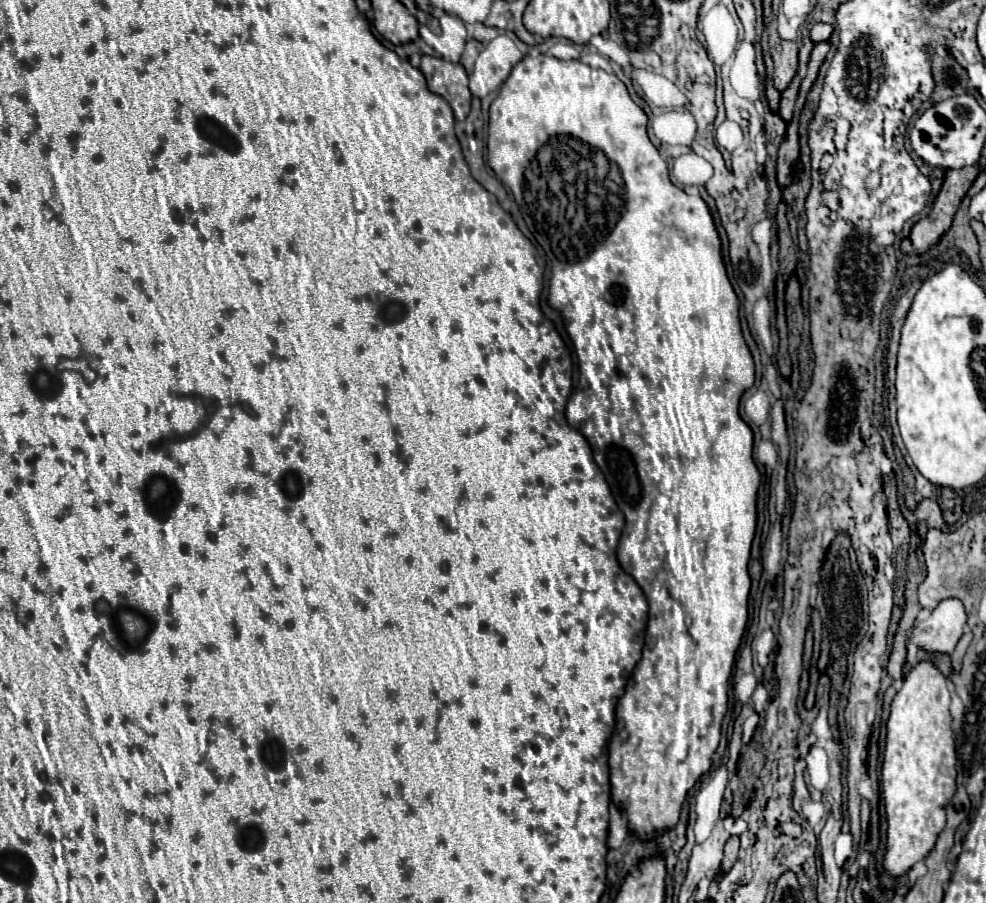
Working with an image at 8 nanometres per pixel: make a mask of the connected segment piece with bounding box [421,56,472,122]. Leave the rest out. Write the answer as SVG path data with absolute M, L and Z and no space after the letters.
M437 56L421 58L421 72L427 78L427 86L433 94L443 96L451 108L454 117L461 122L471 109L472 94L467 88L467 74L461 64Z

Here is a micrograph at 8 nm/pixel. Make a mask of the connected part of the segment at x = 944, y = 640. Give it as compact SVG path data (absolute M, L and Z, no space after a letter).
M947 598L931 612L931 616L913 626L911 642L927 652L945 652L951 654L959 642L967 624L965 606L959 598Z

